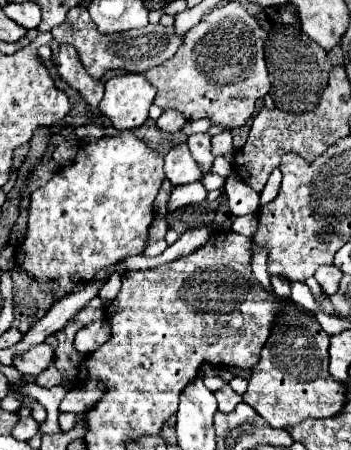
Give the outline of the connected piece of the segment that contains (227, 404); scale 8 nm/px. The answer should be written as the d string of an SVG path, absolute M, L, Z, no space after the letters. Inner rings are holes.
M225 384L221 390L217 390L215 398L219 402L219 410L221 412L233 412L235 406L241 402L241 396L235 390L231 390L229 384Z

